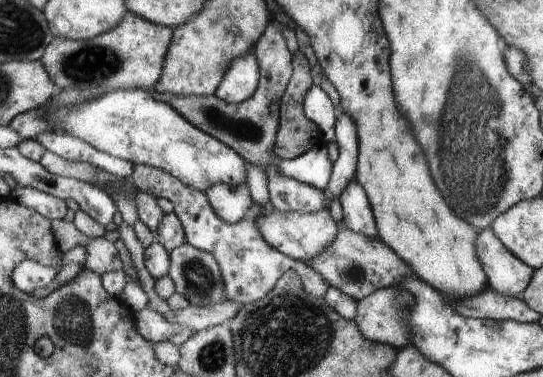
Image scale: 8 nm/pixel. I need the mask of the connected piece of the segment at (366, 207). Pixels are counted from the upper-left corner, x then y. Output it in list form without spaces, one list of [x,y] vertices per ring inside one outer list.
[[[356,178],[350,180],[339,196],[343,218],[340,224],[352,232],[363,234],[365,238],[377,238],[377,219],[374,218],[373,206],[370,206],[369,195]]]

